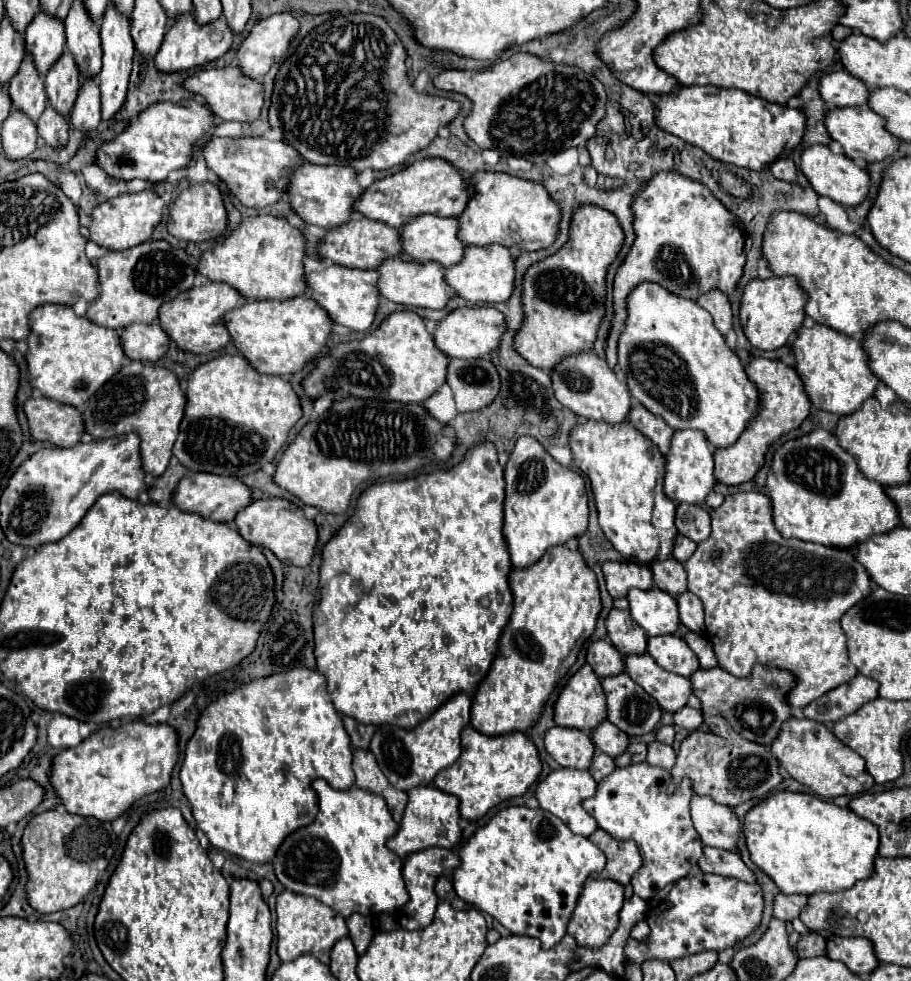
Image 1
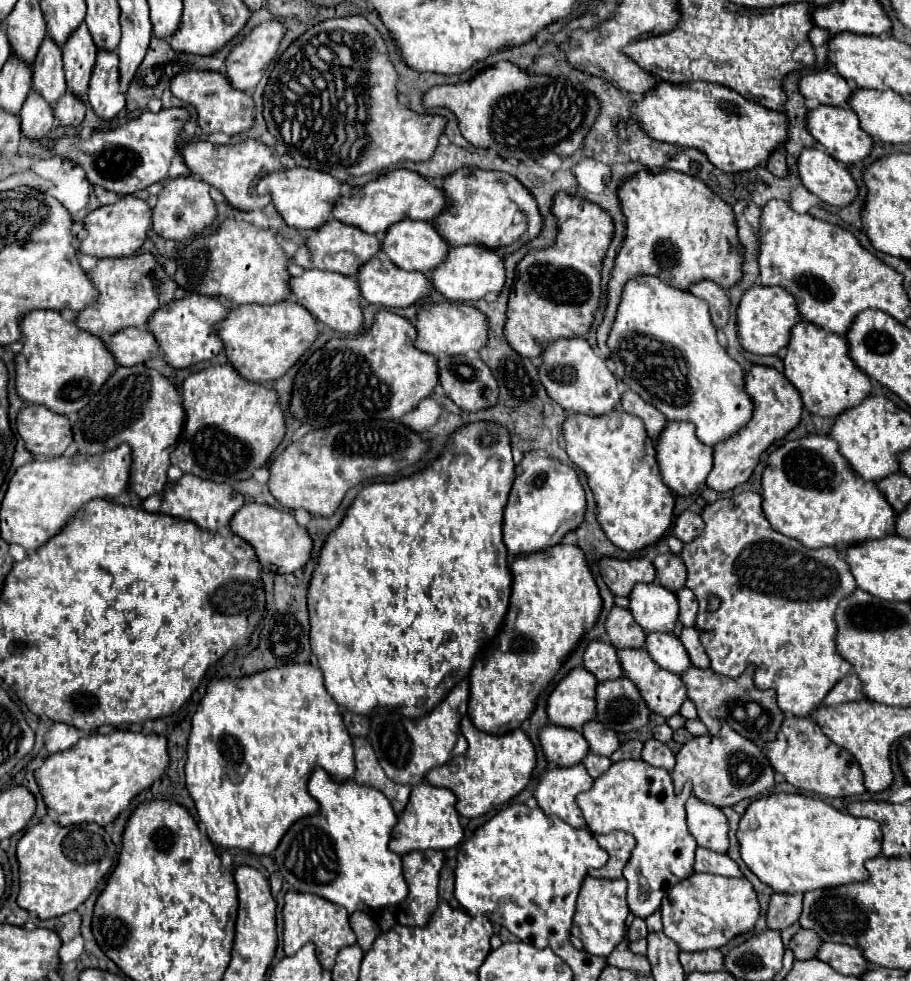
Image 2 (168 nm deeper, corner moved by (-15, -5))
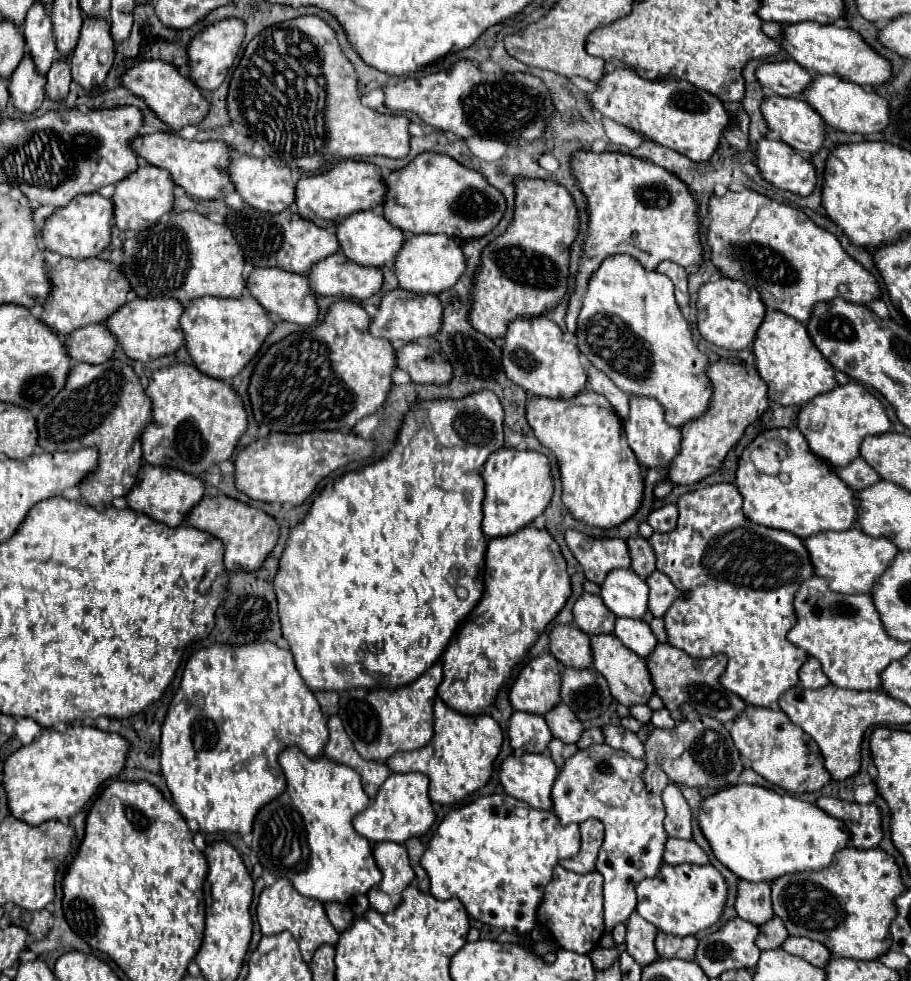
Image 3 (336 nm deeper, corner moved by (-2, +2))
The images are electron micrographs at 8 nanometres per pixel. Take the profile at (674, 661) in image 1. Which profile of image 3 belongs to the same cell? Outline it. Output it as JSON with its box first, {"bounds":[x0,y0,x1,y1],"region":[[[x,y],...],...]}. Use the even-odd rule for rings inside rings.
{"bounds":[613,618,657,658],"region":[[[615,618],[615,632],[613,632],[623,646],[633,650],[637,656],[647,658],[649,652],[657,646],[657,640],[643,620],[631,620],[631,618]]]}

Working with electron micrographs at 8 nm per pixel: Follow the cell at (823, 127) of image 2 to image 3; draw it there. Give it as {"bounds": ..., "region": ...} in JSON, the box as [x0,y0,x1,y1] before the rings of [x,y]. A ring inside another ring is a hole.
{"bounds":[761,96,825,157],"region":[[[767,96],[761,102],[761,114],[767,122],[767,128],[779,136],[781,142],[789,144],[797,154],[810,157],[823,146],[823,130],[825,122],[823,118],[809,108],[805,100],[799,98],[783,98],[783,96]]]}

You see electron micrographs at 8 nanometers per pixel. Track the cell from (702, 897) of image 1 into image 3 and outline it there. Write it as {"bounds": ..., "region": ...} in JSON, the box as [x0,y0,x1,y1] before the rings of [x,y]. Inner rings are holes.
{"bounds":[637,864,727,936],"region":[[[663,864],[657,876],[641,880],[637,884],[637,912],[655,924],[659,930],[673,934],[673,936],[691,936],[713,922],[717,922],[723,914],[727,898],[725,878],[711,866],[697,866],[697,864]]]}

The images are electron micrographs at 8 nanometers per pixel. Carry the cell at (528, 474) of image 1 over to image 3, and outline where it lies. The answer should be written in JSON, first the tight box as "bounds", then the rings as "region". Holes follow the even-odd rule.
{"bounds":[481,448,553,538],"region":[[[501,448],[489,456],[481,476],[485,482],[481,528],[487,538],[509,536],[517,532],[519,528],[529,526],[535,520],[535,516],[545,512],[553,494],[553,478],[549,472],[549,460],[547,456],[533,450]]]}

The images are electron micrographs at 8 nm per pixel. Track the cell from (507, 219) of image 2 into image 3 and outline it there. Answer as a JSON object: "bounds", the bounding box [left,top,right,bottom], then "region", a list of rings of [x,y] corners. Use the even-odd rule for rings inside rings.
{"bounds":[383,152,505,240],"region":[[[425,152],[415,156],[407,168],[383,176],[387,186],[383,216],[409,234],[447,234],[457,240],[485,236],[497,226],[505,212],[505,198],[479,172],[469,170],[445,154]]]}

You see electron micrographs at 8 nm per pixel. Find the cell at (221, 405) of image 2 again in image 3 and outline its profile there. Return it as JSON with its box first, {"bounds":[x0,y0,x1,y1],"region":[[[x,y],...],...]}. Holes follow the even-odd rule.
{"bounds":[141,364,247,476],"region":[[[175,364],[151,374],[147,384],[153,422],[141,432],[143,460],[153,466],[171,466],[199,476],[213,464],[229,460],[241,434],[247,430],[245,408],[229,382],[201,374],[195,366]]]}

